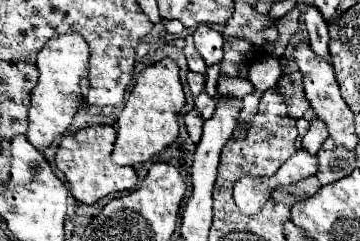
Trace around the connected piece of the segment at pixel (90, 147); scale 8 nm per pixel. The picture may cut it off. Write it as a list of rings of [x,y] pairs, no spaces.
[[[89,126],[75,134],[63,136],[59,150],[55,154],[55,166],[65,174],[71,194],[81,204],[95,204],[103,196],[113,192],[133,190],[137,186],[137,174],[133,168],[117,166],[111,160],[111,150],[115,144],[115,128],[113,126]]]

